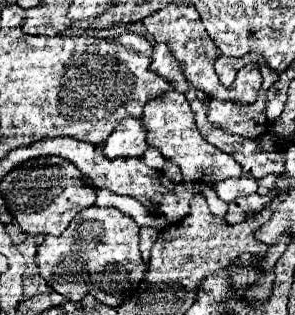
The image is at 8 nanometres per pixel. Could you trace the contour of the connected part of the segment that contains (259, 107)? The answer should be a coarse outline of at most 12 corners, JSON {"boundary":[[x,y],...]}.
{"boundary":[[263,64],[263,88],[250,105],[211,100],[209,120],[257,138],[267,132],[265,92],[279,78]]}

